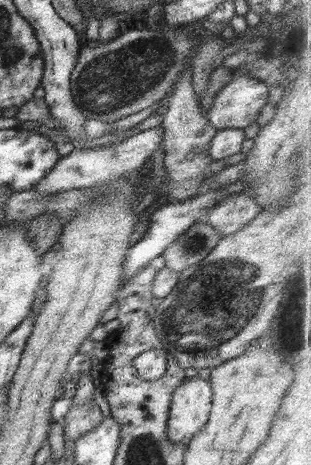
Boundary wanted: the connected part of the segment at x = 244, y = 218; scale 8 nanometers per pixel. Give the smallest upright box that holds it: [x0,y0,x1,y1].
[204,190,261,237]

